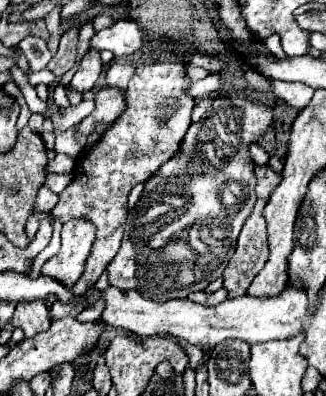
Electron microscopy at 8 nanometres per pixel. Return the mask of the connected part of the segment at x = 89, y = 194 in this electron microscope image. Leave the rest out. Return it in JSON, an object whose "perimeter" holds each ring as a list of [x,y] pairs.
{"perimeter":[[[179,62],[137,66],[135,76],[129,80],[127,110],[101,136],[99,142],[95,142],[91,148],[83,148],[83,154],[77,156],[73,180],[59,194],[59,204],[51,210],[51,214],[59,218],[61,224],[65,224],[65,220],[85,218],[91,220],[91,224],[95,224],[97,228],[91,256],[87,256],[85,262],[85,272],[71,290],[75,292],[75,296],[83,296],[87,288],[95,286],[95,282],[119,250],[125,230],[129,190],[135,184],[145,182],[179,150],[179,144],[191,124],[191,110],[195,106],[195,98],[187,94],[189,86],[191,80],[187,78],[187,70]]]}

